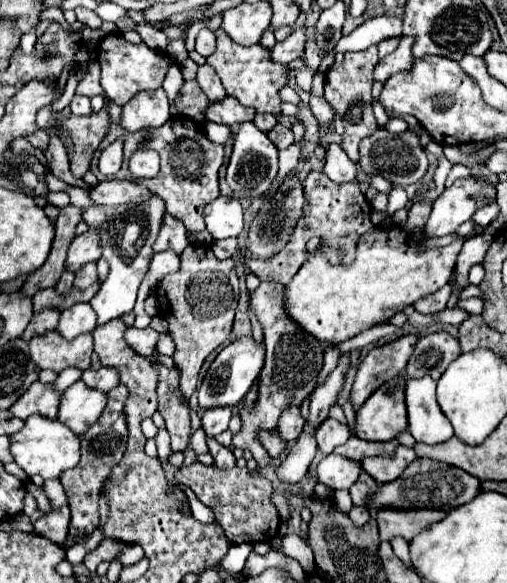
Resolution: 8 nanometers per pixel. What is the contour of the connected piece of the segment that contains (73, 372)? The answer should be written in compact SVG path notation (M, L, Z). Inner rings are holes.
M67 367L67 369L63 369L63 371L59 373L59 377L55 379L53 387L59 389L59 393L63 393L69 385L73 385L73 383L79 381L79 379L81 379L81 371L79 371L79 369L73 369L73 367Z

